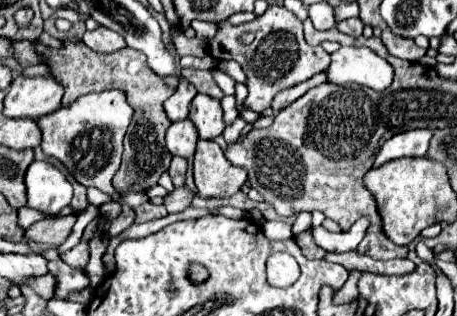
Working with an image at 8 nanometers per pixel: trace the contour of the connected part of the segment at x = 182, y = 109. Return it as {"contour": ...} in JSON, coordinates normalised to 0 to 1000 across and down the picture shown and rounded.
{"contour":[[[392,247],[392,272],[387,272],[383,297],[361,316],[365,373],[370,373],[374,386],[405,380],[405,373],[414,367],[414,329],[418,329],[418,316],[427,310],[427,297],[431,297],[427,272],[422,272],[414,253]]]}

